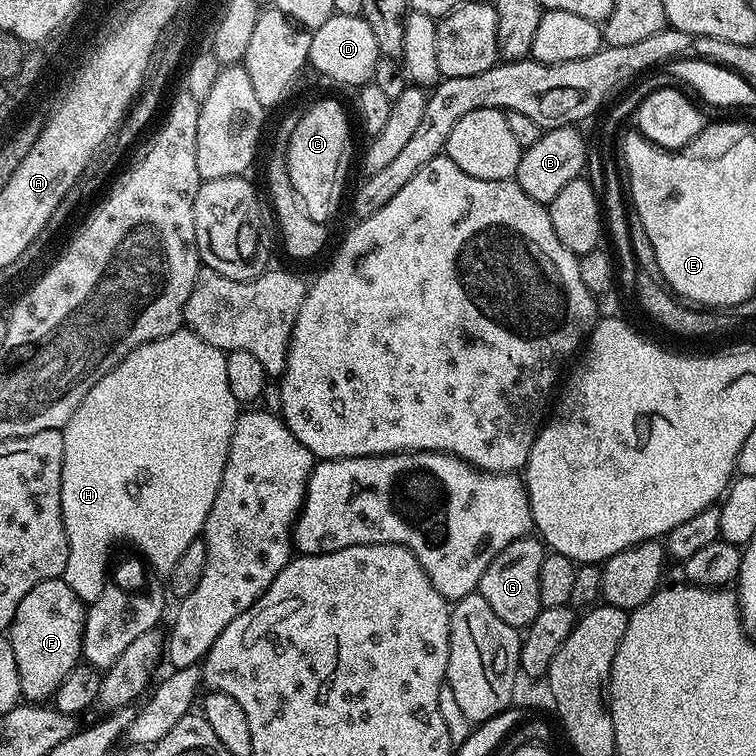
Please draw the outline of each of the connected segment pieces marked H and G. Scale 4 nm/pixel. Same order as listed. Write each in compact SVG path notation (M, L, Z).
M187 330L166 334L166 338L158 338L154 342L146 342L142 346L130 350L130 354L126 354L126 358L122 358L122 362L118 362L118 366L114 366L114 370L110 370L110 374L106 374L106 378L94 382L90 394L86 394L86 398L82 398L78 410L74 410L74 414L62 429L64 434L62 522L68 539L66 570L62 578L70 586L70 590L74 590L77 598L84 601L85 605L92 604L94 598L98 598L98 594L102 594L106 583L104 580L104 548L108 548L108 544L112 544L112 540L120 540L120 536L132 536L132 540L136 540L136 544L140 544L140 548L144 548L144 552L148 552L148 556L152 556L152 560L156 560L156 565L151 571L156 574L163 572L163 574L170 574L174 570L174 566L178 566L178 558L182 558L186 546L190 546L190 542L201 539L204 523L210 514L210 506L214 506L214 498L218 494L218 488L222 482L222 472L226 470L230 438L234 434L234 426L241 411L241 405L236 403L234 394L230 390L230 382L226 378L225 353L221 352L219 348L210 346L210 342L198 338L198 334Z
M529 534L510 542L502 554L486 566L480 579L479 593L486 602L490 602L490 610L502 618L511 628L523 630L540 613L540 599L538 598L538 573L542 570L542 562L546 555L546 548L535 535Z

